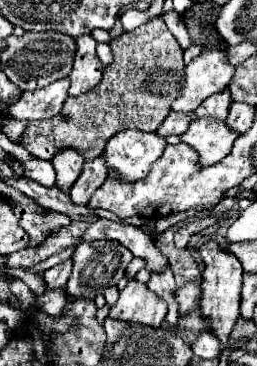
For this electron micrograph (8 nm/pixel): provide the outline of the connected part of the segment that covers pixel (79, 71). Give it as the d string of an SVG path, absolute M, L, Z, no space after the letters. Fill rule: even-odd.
M82 35L76 37L74 41L78 41L78 53L74 55L74 69L70 73L70 95L82 95L90 89L94 89L94 85L98 85L98 81L102 79L102 63L96 55L96 39L92 35Z

